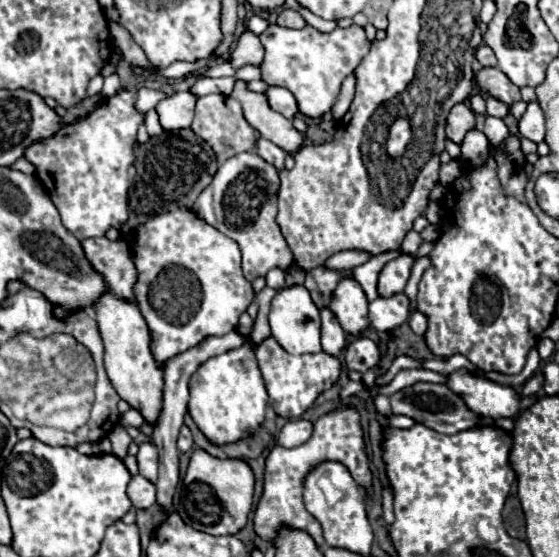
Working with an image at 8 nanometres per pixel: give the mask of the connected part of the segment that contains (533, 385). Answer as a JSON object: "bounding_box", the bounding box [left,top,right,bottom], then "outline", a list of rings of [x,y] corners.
{"bounding_box":[520,375,542,399],"outline":[[[536,375],[536,377],[532,377],[530,381],[526,381],[526,383],[522,385],[520,399],[522,399],[522,397],[530,397],[530,395],[532,395],[532,393],[536,393],[540,387],[542,387],[542,375]]]}

